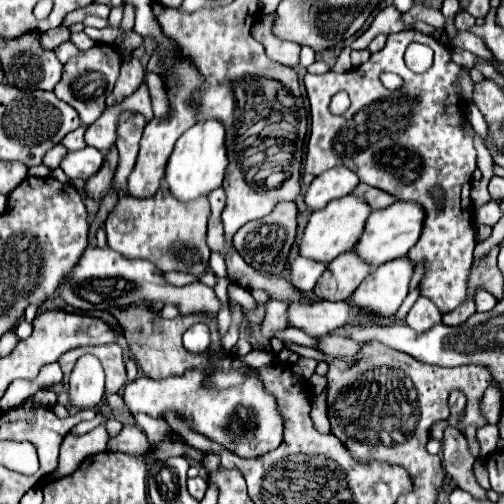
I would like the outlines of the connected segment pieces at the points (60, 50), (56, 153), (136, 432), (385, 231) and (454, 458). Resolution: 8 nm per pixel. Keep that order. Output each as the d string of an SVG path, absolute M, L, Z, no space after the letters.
M63 42L63 44L59 44L55 50L55 56L65 64L67 62L67 58L71 58L71 56L77 56L79 54L79 50L71 44L71 42Z
M57 144L53 150L49 150L47 154L45 154L45 158L43 158L43 164L47 166L47 168L57 168L59 164L61 164L61 160L63 160L63 156L67 154L67 150L61 146L61 144Z
M125 422L123 430L115 438L109 438L107 450L129 456L145 456L151 450L151 444L147 442L147 436L133 422Z
M395 202L389 208L383 210L373 210L365 222L365 230L359 236L357 244L355 244L355 254L367 262L369 266L377 268L389 260L401 258L409 252L409 248L415 244L415 240L419 240L419 232L423 228L423 210L417 204L403 204L403 202Z
M451 424L445 426L443 430L443 466L451 480L471 492L473 496L485 498L485 490L477 484L475 474L473 474L473 454L469 452L469 444L463 436L463 432Z

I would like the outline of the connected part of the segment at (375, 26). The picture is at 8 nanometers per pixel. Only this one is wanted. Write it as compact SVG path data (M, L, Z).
M385 6L385 8L375 16L373 24L371 24L359 38L353 40L351 48L353 48L353 50L363 50L363 48L367 48L367 46L371 44L371 40L373 40L375 36L379 36L379 34L393 34L393 32L403 30L405 26L399 22L399 16L401 16L401 14L397 12L395 6Z

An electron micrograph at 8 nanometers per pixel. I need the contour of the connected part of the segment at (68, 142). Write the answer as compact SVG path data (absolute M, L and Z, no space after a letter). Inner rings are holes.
M79 126L79 128L73 130L71 134L67 134L67 136L61 140L61 144L63 144L67 150L81 150L81 148L85 148L87 144L85 144L85 140L83 140L83 132L85 132L85 126Z

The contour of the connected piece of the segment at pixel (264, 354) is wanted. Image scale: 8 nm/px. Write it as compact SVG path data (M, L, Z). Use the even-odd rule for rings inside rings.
M251 350L247 356L241 356L241 360L253 368L263 368L263 366L275 362L275 354L267 352L267 350Z

